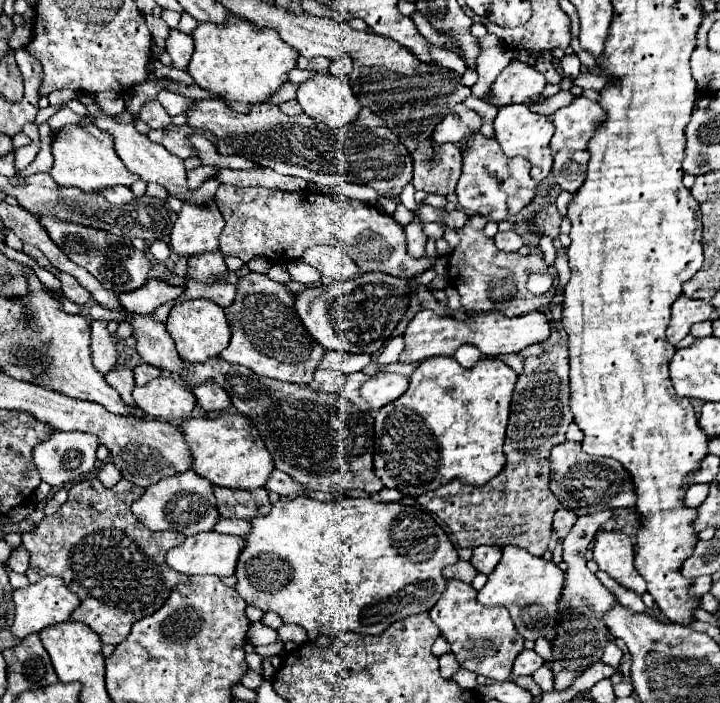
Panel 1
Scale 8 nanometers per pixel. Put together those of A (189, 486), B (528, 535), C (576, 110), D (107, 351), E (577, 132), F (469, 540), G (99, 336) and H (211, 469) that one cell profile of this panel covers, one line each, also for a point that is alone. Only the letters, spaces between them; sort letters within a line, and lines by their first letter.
A
B F
C E
D G
H

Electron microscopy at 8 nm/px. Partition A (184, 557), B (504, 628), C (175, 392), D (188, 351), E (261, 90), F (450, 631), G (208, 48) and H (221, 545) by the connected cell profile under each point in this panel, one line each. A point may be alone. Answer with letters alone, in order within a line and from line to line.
A H
B F
C
D
E G

